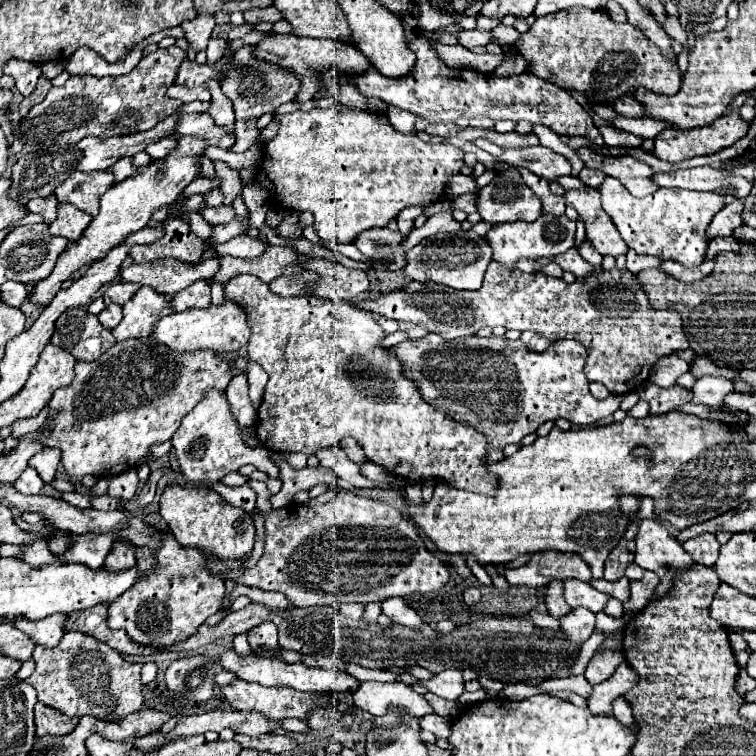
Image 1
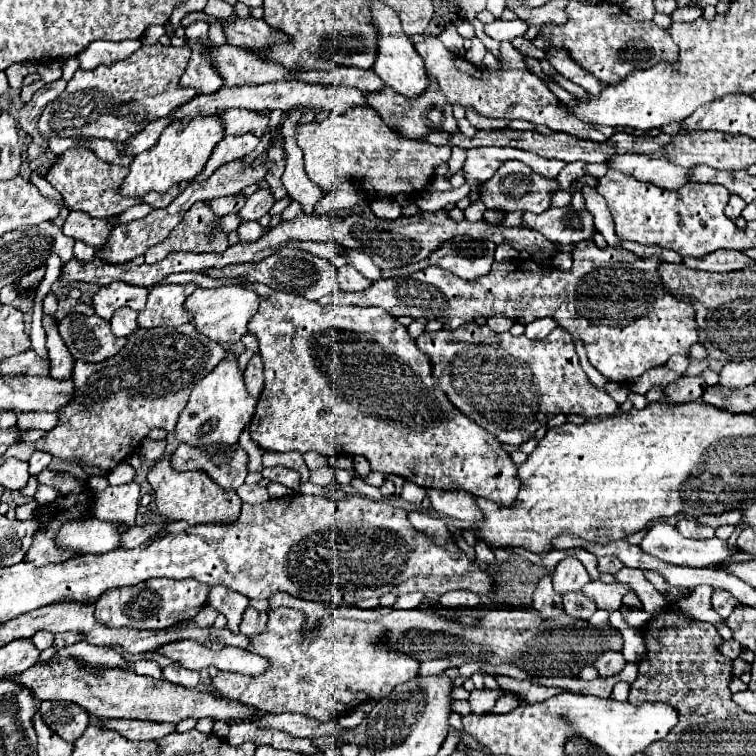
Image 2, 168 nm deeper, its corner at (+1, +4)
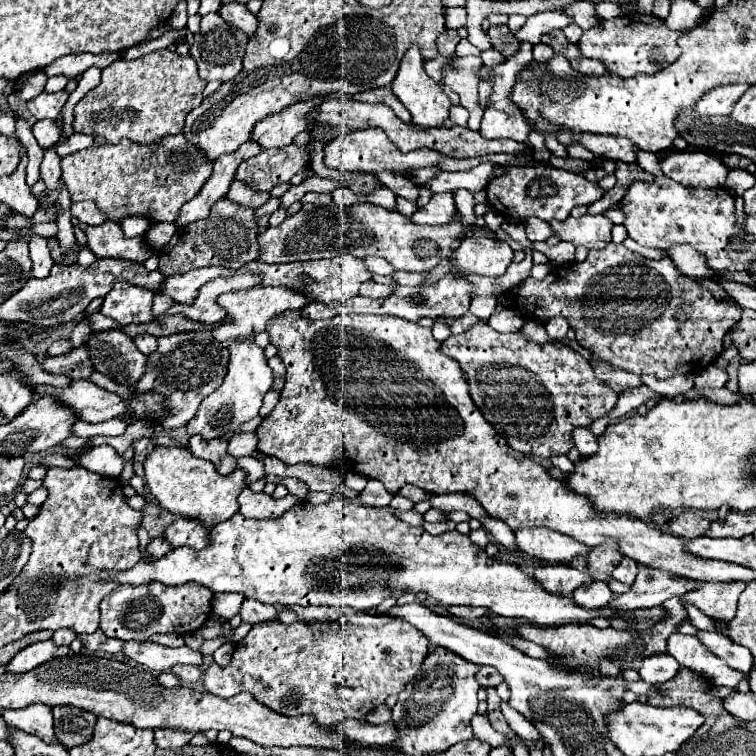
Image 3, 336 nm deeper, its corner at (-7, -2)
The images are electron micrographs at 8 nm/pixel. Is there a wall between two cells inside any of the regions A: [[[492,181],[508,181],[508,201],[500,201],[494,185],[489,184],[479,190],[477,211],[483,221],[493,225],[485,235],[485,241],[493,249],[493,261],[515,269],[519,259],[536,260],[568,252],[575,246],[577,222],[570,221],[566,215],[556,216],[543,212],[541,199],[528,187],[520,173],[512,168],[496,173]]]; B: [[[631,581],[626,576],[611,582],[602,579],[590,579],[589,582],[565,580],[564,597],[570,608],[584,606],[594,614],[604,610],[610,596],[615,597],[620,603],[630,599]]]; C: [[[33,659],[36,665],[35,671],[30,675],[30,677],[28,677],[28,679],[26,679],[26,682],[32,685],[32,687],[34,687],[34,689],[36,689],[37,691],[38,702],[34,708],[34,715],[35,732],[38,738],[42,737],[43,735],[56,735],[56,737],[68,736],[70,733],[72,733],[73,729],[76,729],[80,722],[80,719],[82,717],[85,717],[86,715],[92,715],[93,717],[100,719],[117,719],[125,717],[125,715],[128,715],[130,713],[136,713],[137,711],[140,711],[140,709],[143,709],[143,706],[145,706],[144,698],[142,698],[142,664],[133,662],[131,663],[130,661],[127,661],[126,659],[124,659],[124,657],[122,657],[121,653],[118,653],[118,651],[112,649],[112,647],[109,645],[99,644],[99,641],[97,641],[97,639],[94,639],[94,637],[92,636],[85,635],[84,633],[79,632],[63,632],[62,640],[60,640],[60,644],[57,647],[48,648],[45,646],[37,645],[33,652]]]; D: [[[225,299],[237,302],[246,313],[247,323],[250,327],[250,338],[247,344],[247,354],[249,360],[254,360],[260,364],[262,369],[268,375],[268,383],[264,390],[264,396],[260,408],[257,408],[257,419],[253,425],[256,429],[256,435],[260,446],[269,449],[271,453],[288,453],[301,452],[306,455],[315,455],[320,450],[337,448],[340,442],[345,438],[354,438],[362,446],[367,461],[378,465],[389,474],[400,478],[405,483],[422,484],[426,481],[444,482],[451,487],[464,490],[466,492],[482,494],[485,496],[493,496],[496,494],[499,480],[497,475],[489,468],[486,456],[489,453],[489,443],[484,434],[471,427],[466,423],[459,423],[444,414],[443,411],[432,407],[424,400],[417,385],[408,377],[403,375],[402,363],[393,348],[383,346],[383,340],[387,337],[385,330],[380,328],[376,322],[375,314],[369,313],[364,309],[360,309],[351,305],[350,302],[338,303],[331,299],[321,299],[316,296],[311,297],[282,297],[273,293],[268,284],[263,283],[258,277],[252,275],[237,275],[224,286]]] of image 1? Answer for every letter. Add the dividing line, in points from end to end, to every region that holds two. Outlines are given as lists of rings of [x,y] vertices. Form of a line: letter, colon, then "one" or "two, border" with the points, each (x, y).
A: two, border (543, 212), (530, 222), (517, 220), (493, 225)
B: two, border (589, 582), (593, 588), (608, 592), (611, 595)
C: two, border (38, 702), (47, 703), (64, 713), (80, 718)
D: one

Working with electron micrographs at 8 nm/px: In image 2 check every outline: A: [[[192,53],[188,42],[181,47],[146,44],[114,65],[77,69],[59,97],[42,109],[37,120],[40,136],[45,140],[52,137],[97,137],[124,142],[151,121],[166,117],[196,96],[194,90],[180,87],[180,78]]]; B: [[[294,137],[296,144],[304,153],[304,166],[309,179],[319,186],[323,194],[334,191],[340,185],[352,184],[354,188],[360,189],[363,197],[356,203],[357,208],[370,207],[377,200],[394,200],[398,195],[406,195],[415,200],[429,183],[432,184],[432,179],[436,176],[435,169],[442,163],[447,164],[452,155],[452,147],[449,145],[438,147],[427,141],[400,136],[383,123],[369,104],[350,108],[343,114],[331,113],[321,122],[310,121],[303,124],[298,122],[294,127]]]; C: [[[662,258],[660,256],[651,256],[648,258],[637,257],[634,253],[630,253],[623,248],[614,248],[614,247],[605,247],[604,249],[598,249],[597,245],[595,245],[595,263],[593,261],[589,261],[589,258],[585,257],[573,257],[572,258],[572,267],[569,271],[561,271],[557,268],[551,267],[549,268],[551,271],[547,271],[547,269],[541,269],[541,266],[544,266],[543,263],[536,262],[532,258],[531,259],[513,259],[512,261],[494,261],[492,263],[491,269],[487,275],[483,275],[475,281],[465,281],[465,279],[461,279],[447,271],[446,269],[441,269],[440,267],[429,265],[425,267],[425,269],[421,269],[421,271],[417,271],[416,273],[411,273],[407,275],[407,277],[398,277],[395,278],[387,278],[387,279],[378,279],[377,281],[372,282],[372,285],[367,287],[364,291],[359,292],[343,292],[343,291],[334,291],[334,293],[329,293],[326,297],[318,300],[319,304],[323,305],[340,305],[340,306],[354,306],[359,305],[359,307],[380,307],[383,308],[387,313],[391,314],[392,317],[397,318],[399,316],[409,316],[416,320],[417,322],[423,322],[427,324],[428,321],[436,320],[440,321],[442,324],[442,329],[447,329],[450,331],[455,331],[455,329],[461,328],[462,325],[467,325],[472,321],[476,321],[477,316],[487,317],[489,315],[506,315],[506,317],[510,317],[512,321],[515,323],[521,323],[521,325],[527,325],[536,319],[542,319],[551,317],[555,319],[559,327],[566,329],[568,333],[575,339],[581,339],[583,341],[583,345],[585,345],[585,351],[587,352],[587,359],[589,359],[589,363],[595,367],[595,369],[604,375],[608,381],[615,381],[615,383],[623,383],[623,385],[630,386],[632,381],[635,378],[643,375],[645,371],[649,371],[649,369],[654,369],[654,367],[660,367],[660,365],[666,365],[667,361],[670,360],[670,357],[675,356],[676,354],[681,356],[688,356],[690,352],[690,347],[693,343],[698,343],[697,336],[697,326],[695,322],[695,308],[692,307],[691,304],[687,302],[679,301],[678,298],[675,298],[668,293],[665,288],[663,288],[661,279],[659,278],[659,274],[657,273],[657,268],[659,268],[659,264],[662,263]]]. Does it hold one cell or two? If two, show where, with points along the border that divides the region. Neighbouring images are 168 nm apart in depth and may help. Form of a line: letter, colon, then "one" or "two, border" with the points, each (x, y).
A: one
B: one
C: one

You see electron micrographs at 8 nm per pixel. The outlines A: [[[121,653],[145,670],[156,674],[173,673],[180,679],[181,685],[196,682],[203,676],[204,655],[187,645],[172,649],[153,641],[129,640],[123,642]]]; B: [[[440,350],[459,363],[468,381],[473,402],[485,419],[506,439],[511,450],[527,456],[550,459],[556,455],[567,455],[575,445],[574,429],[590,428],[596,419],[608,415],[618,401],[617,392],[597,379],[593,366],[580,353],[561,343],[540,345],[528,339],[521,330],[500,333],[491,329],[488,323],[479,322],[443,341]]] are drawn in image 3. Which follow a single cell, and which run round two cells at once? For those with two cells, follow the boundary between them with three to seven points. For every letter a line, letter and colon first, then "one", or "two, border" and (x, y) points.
A: two, border (201, 667), (195, 664), (178, 663), (170, 671)
B: one

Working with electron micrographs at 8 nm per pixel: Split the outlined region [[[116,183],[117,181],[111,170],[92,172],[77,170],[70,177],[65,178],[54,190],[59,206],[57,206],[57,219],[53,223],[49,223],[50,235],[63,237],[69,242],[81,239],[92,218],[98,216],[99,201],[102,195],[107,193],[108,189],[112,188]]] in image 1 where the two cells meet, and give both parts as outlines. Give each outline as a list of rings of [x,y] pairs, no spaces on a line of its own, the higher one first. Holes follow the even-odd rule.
[[[77,170],[60,182],[54,193],[59,204],[73,205],[95,218],[98,216],[102,195],[116,183],[111,170],[92,172]]]
[[[59,204],[57,206],[57,219],[53,223],[49,223],[50,235],[63,237],[69,242],[78,241],[90,225],[92,218],[73,205]]]

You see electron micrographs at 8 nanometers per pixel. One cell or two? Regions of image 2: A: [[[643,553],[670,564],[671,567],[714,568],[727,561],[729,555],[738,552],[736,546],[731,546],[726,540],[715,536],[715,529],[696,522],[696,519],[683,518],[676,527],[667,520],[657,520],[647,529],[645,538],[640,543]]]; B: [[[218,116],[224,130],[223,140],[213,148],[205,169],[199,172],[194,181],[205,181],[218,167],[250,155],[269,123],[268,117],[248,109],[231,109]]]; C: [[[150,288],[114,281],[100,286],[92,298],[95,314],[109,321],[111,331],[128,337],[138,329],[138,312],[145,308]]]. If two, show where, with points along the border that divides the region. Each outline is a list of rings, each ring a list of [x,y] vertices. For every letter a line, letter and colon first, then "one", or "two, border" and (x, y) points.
A: two, border (675, 528), (687, 538), (700, 539), (714, 536)
B: two, border (224, 136), (239, 135), (252, 131), (259, 138)
C: two, border (138, 311), (124, 305), (114, 311), (110, 320)

